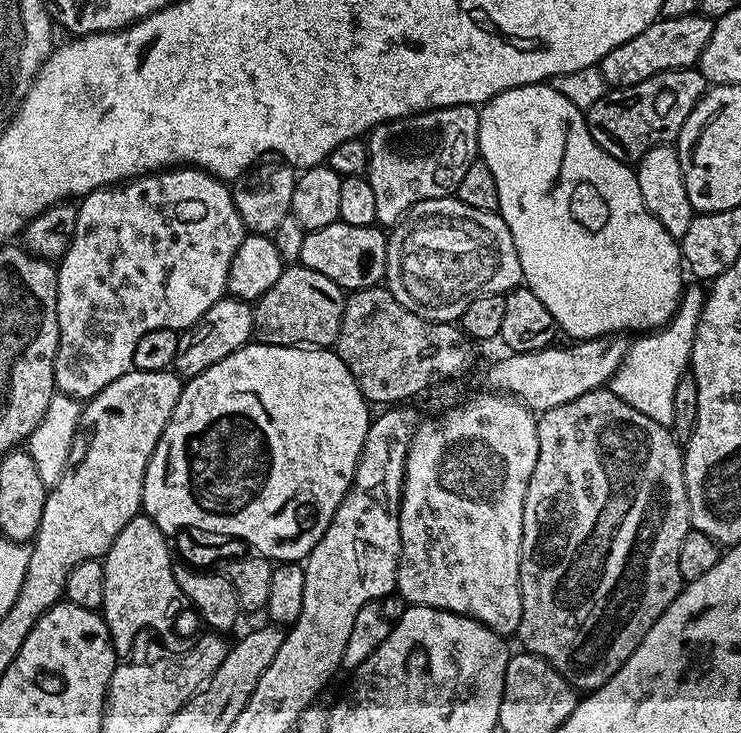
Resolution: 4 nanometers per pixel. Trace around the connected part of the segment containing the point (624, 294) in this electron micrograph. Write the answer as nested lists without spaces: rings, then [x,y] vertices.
[[[545,82],[542,84],[527,84],[521,88],[511,88],[506,90],[502,94],[498,94],[493,100],[489,100],[487,104],[480,108],[480,133],[478,134],[478,142],[480,143],[478,149],[479,159],[485,160],[490,166],[490,172],[494,174],[494,180],[498,186],[498,198],[500,199],[500,207],[498,214],[506,222],[506,226],[510,230],[510,234],[514,238],[514,246],[516,247],[516,253],[518,254],[518,262],[520,263],[520,274],[523,283],[529,290],[533,292],[538,298],[538,302],[542,302],[542,306],[546,306],[546,310],[550,310],[550,314],[556,319],[556,327],[561,333],[564,332],[568,336],[573,336],[573,341],[579,342],[582,340],[594,340],[597,338],[608,338],[613,334],[624,334],[620,332],[638,332],[636,334],[644,334],[649,330],[660,330],[665,327],[677,315],[678,309],[681,307],[682,300],[680,295],[684,292],[684,276],[686,277],[686,268],[682,263],[682,253],[677,237],[673,236],[668,231],[667,226],[660,219],[656,217],[652,212],[649,212],[648,207],[644,205],[644,199],[642,198],[642,190],[638,186],[638,178],[635,171],[625,161],[614,158],[606,150],[602,150],[602,146],[598,146],[598,142],[594,142],[594,138],[590,134],[588,129],[588,122],[585,113],[580,110],[578,106],[570,102],[569,98],[564,97],[558,89],[551,83]]]

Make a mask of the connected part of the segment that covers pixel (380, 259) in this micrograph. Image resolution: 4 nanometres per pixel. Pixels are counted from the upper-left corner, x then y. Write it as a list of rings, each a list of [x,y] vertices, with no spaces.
[[[337,222],[330,226],[322,226],[313,232],[305,231],[304,241],[300,244],[299,263],[310,270],[318,271],[326,275],[338,287],[343,290],[355,290],[357,288],[374,288],[384,280],[386,266],[388,265],[388,236],[380,233],[376,226],[350,226],[343,222]]]

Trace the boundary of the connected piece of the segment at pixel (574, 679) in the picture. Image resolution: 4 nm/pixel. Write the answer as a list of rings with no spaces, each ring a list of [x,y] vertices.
[[[607,387],[596,388],[593,392],[586,392],[562,404],[554,406],[550,411],[543,413],[536,421],[536,429],[538,430],[538,440],[540,442],[540,449],[538,450],[538,462],[534,466],[534,474],[530,478],[530,486],[528,493],[524,499],[524,533],[522,534],[522,554],[520,555],[520,597],[522,598],[522,618],[520,619],[520,627],[518,629],[518,637],[522,643],[523,651],[531,652],[534,656],[540,656],[545,660],[551,668],[558,670],[558,674],[562,674],[562,678],[566,678],[566,682],[571,684],[573,688],[579,690],[581,693],[587,694],[595,692],[596,689],[601,688],[603,684],[608,682],[608,679],[617,672],[621,666],[631,658],[636,647],[642,642],[642,638],[646,638],[646,634],[650,630],[650,626],[654,626],[654,622],[658,622],[658,618],[662,618],[662,614],[674,602],[674,598],[678,598],[678,594],[683,589],[686,583],[685,569],[682,567],[682,557],[684,554],[684,544],[688,541],[690,533],[693,531],[692,525],[692,508],[690,497],[688,494],[688,486],[690,483],[689,477],[684,477],[686,473],[686,456],[682,451],[682,444],[672,437],[672,428],[654,422],[654,418],[650,418],[646,414],[642,414],[634,406],[630,406],[626,402],[622,402],[620,396],[609,392]]]

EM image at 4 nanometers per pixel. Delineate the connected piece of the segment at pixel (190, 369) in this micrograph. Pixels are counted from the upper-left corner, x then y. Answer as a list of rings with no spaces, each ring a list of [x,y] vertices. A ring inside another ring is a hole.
[[[222,298],[196,324],[183,329],[176,341],[176,362],[174,371],[181,378],[191,378],[210,370],[222,358],[227,358],[233,352],[253,339],[253,305],[235,298]]]

